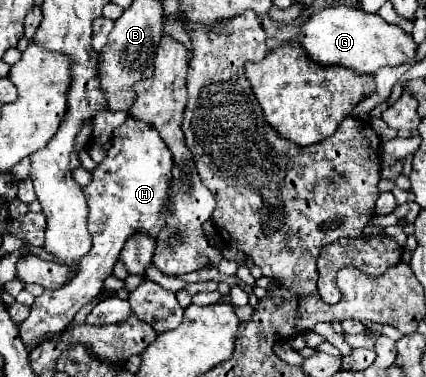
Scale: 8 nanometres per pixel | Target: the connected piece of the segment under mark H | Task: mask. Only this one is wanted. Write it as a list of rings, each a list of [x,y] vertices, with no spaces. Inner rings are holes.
[[[127,116],[127,120],[113,132],[113,148],[107,150],[107,158],[93,172],[93,182],[83,188],[89,206],[87,226],[93,246],[89,254],[81,258],[81,270],[71,282],[59,290],[45,290],[35,298],[29,318],[19,326],[19,338],[27,352],[35,350],[49,336],[61,334],[81,306],[101,292],[103,280],[113,274],[113,264],[119,260],[119,252],[129,236],[145,232],[151,238],[157,238],[157,232],[165,226],[161,212],[171,192],[171,168],[173,158],[159,132],[151,124]]]

